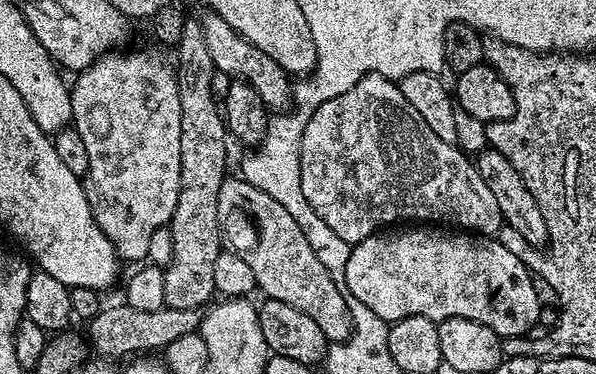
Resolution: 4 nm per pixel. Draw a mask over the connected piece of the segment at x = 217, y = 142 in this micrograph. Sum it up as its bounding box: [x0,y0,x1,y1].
[164,18,228,310]

